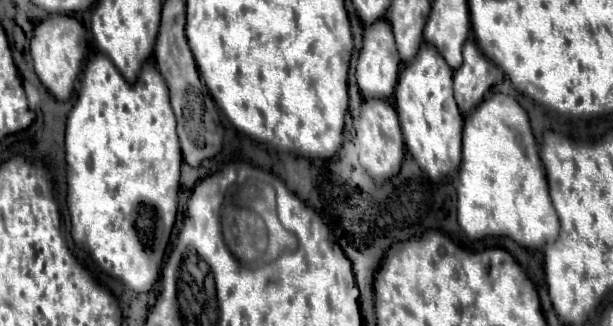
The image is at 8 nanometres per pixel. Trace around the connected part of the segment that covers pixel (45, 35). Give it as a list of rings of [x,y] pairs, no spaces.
[[[52,16],[50,20],[44,20],[34,28],[34,38],[30,42],[34,70],[40,78],[40,82],[50,90],[50,94],[56,100],[64,102],[70,98],[70,94],[74,90],[74,82],[82,68],[84,48],[86,48],[86,32],[76,18]]]

